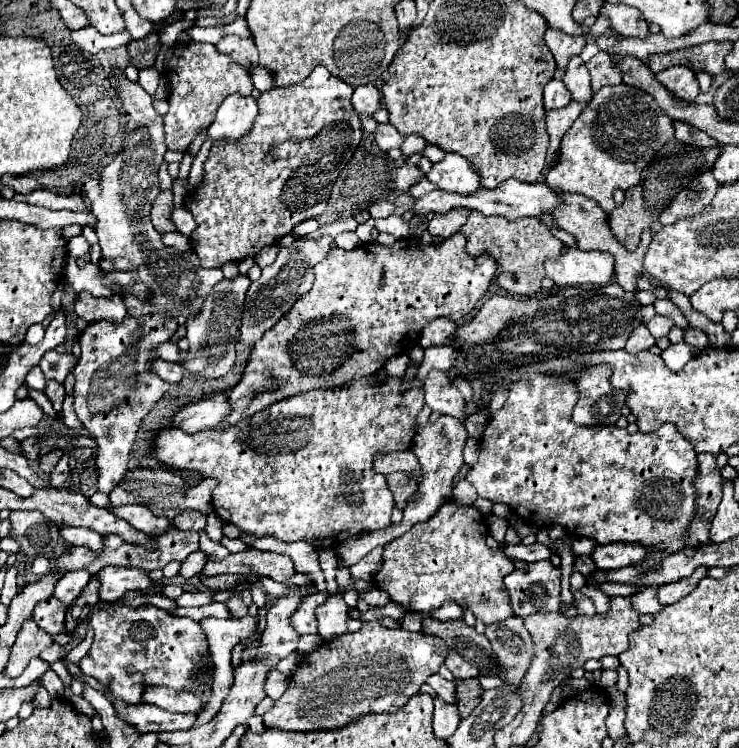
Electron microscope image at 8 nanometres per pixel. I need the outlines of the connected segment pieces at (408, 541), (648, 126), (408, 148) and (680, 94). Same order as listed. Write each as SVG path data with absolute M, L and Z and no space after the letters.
M447 500L429 520L415 524L409 534L385 546L383 564L373 582L409 612L431 614L445 600L453 600L469 608L485 626L505 622L515 614L503 578L513 572L515 566L507 556L501 556L501 550L487 548L487 534L483 514L473 506Z
M629 84L599 88L563 136L561 158L557 166L549 170L545 182L553 190L577 192L591 200L599 200L601 208L611 212L615 208L609 206L613 190L627 190L639 184L643 168L653 160L661 146L673 138L673 120L645 90L637 90Z
M411 134L411 136L405 138L405 144L401 144L401 150L403 150L405 156L411 156L411 154L415 154L415 152L423 152L425 146L427 146L427 142L425 142L421 136Z
M673 66L667 70L661 70L657 74L657 80L679 100L695 100L699 94L699 84L695 78L695 72L689 68L681 68L681 66Z

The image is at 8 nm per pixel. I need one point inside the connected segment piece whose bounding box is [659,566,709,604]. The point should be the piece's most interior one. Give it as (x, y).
(668, 593)

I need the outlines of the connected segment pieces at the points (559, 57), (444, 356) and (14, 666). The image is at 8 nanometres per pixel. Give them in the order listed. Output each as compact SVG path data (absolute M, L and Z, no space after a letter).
M547 28L545 32L545 44L549 46L549 50L553 52L555 56L555 62L557 62L557 70L559 72L565 72L569 60L573 56L579 56L583 46L585 46L585 40L577 40L565 32L557 32L555 28Z
M445 344L445 346L431 346L425 350L425 358L419 366L419 374L416 376L419 382L426 380L429 370L449 370L453 366L453 352L455 348L451 344Z
M31 618L27 622L23 622L15 644L11 646L11 656L9 656L9 664L5 668L5 676L9 678L17 678L25 666L29 664L31 658L39 656L41 651L53 644L53 638L43 632Z

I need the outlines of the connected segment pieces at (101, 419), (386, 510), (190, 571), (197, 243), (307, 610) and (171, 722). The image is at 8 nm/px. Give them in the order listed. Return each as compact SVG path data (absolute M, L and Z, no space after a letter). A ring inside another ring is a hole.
M127 314L121 324L101 320L89 324L79 334L81 358L73 370L75 410L83 426L97 442L97 488L103 494L109 494L127 474L127 458L139 424L169 388L165 380L151 372L151 362L155 358L151 350L153 346L167 342L185 320L187 316L181 316L181 320L179 316L147 316L143 322L137 322ZM133 404L141 404L141 408L133 408Z
M359 378L355 382L349 382L345 388L337 388L337 390L311 390L311 392L301 392L295 394L287 400L279 400L275 404L271 404L269 408L257 412L251 418L245 418L241 422L237 422L237 426L227 426L227 428L219 428L219 430L205 430L205 432L197 432L197 434L185 434L181 430L169 428L157 434L155 438L155 458L167 466L173 468L181 468L181 470L199 470L203 474L203 478L217 478L219 484L213 490L213 508L217 512L217 516L223 522L231 522L235 524L241 532L249 532L255 538L263 538L263 536L273 536L277 540L283 542L295 542L295 540L303 540L307 544L311 544L313 548L321 550L321 548L335 548L339 542L347 540L353 534L365 532L365 530L381 530L391 526L391 512L395 508L395 502L391 498L391 492L387 488L385 476L375 472L373 468L373 456L377 452L391 452L391 450L407 450L413 442L413 436L417 432L417 424L415 424L415 416L421 410L423 402L423 386L415 380L409 388L409 392L405 396L399 394L401 390L401 378L389 378L389 384L385 384L385 388L381 388L381 392L369 392L369 386L363 384L365 378Z
M199 550L197 554L193 554L193 556L189 556L187 560L183 560L183 562L181 562L179 576L183 576L183 578L197 576L197 574L201 572L201 568L205 566L205 562L207 562L207 558L205 558L205 554Z
M317 66L303 82L293 84L289 88L273 88L259 96L257 124L253 124L253 132L249 132L249 136L243 136L237 144L233 144L233 148L211 148L211 154L205 162L203 182L193 194L189 192L185 200L185 206L189 208L189 212L193 212L193 218L197 222L195 234L191 238L193 252L197 252L205 268L221 268L227 262L241 262L245 256L255 256L259 244L261 248L277 244L281 236L291 230L291 226L299 224L301 220L325 214L327 204L331 200L331 192L339 186L343 188L343 204L341 200L335 202L335 218L353 218L357 212L369 210L369 206L381 200L395 204L397 216L413 208L413 198L403 192L397 192L393 184L397 170L395 160L391 160L387 152L381 152L377 144L361 142L363 126L357 112L351 106L351 94L353 88L349 84L329 74L327 68Z
M311 594L303 598L303 602L297 606L291 618L291 626L299 634L317 634L317 618L315 618L315 608L325 603L327 596L325 594Z
M115 700L115 710L117 714L123 716L123 720L131 726L137 728L137 732L173 732L173 730L191 730L197 716L195 714L177 714L177 712L167 712L167 710L161 710L153 704L137 704L133 708L125 708L125 704L121 704L121 700Z

